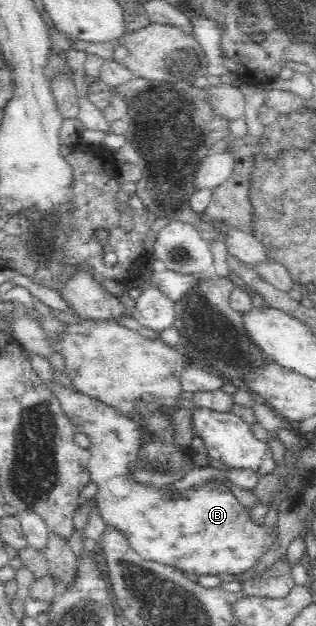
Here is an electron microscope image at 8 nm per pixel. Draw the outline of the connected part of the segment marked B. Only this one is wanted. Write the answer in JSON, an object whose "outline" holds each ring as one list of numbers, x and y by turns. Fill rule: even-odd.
{"outline":[[41,380,44,388,48,389,59,400,67,419,75,426,76,433,88,437,90,446,88,452,88,469,90,477,96,482,98,490,95,496,98,511,106,525,117,527,127,537,131,548,137,551,145,560,169,564,185,573,193,572,198,576,218,574,241,574,253,568,259,558,271,548,278,531,276,528,267,528,264,522,258,523,250,517,250,512,242,506,237,497,224,484,217,483,209,478,201,484,195,484,187,490,176,491,164,487,143,483,136,478,131,470,135,462,137,449,140,448,140,429,136,428,131,420,121,416,113,408,92,400,71,388]]}

